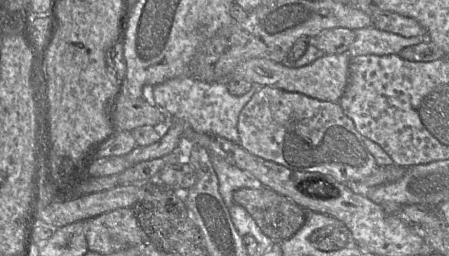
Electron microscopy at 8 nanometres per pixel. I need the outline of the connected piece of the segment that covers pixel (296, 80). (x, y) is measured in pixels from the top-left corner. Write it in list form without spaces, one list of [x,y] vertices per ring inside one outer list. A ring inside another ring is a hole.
[[[348,53],[325,54],[310,64],[291,68],[269,59],[253,58],[239,64],[229,79],[244,79],[253,85],[271,86],[288,92],[298,92],[321,101],[338,102],[347,86],[349,61]]]

